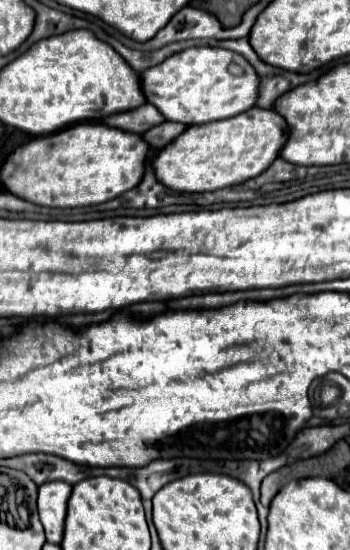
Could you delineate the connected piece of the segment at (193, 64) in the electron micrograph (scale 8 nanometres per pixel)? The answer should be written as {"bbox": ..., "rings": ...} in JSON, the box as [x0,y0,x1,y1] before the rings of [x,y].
{"bbox":[141,46,259,124],"rings":[[[195,46],[169,56],[165,62],[141,74],[147,102],[171,122],[205,124],[225,120],[251,110],[259,98],[259,74],[237,52],[211,46]]]}

